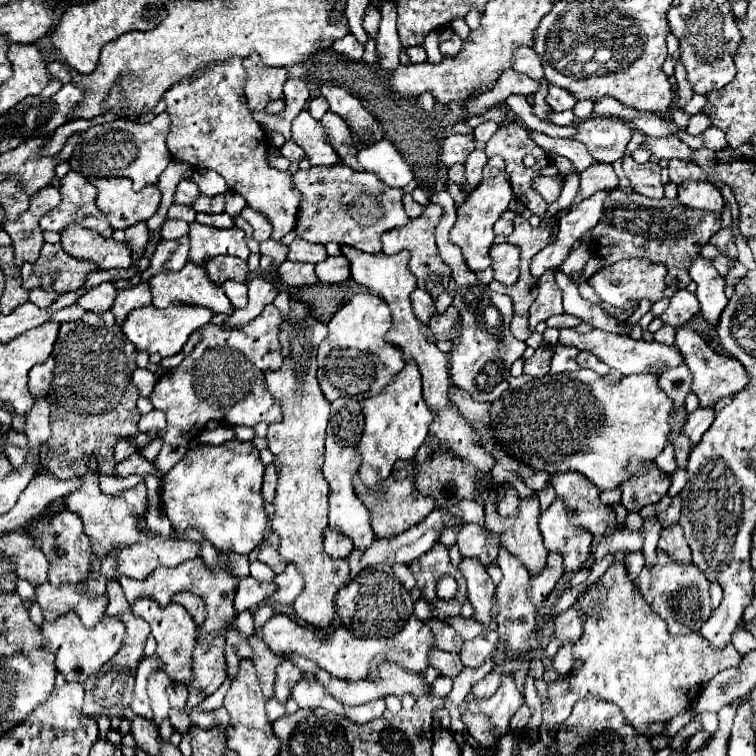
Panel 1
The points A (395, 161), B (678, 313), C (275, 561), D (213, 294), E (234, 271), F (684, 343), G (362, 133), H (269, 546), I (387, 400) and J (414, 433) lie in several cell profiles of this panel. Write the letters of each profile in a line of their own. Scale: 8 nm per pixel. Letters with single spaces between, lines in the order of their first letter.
A
B
C H
D
E
F
G
I J

